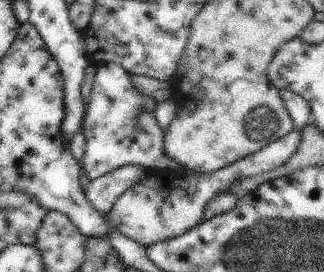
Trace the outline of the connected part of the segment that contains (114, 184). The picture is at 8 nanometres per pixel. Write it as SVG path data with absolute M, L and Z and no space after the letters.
M122 165L120 168L117 168L116 170L113 170L112 172L106 173L104 176L101 176L100 178L97 178L96 180L91 181L91 183L88 185L88 188L85 192L87 199L88 199L88 202L90 202L90 204L95 208L96 211L99 211L102 214L108 214L112 210L112 207L114 206L114 203L116 202L116 200L119 199L119 196L121 194L124 194L124 192L126 192L130 187L133 187L135 184L140 183L141 180L147 175L147 170L156 170L156 169L150 169L148 167L143 167L140 165Z

